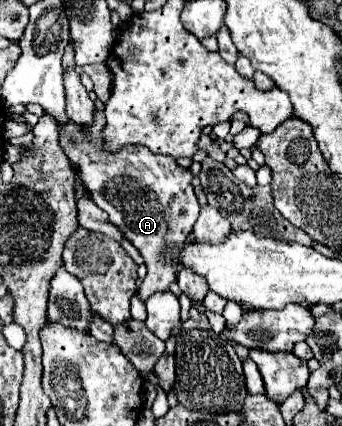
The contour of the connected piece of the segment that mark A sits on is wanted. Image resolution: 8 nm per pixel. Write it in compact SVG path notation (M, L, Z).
M74 122L60 132L60 144L66 156L80 168L92 200L108 212L110 222L124 232L146 260L148 274L138 288L138 298L146 302L154 292L168 292L178 274L178 250L188 240L200 212L192 186L192 170L178 166L172 156L152 154L138 144L120 148L118 152L106 152L96 142L86 142L84 134L76 136L72 144L70 138L74 132L80 132Z

